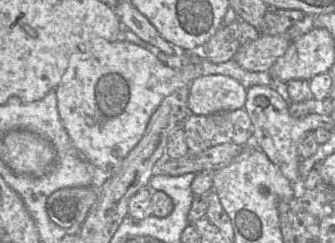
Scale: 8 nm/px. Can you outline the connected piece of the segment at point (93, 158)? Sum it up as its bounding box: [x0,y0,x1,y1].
[54,40,202,171]

